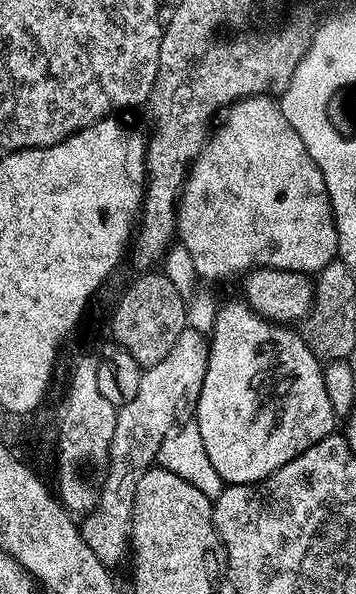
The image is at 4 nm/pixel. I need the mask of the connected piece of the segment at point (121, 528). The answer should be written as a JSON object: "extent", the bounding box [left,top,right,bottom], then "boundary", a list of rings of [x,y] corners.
{"extent":[79,326,209,566],"boundary":[[[186,326],[183,330],[183,334],[179,334],[178,340],[175,341],[175,346],[171,346],[171,354],[167,354],[167,358],[163,358],[163,362],[155,362],[155,366],[144,369],[141,374],[141,381],[139,382],[139,394],[135,394],[135,398],[131,398],[131,402],[127,402],[121,408],[117,409],[117,421],[115,422],[115,438],[111,440],[111,454],[109,455],[109,472],[105,475],[105,485],[101,488],[101,498],[97,503],[97,507],[92,512],[88,513],[80,521],[79,527],[81,529],[81,536],[87,542],[87,546],[91,546],[91,551],[95,553],[95,558],[99,558],[99,562],[103,562],[106,566],[114,566],[120,562],[121,558],[126,557],[127,551],[131,546],[131,533],[133,531],[133,503],[135,502],[135,486],[139,482],[139,478],[143,478],[143,474],[147,474],[149,468],[154,467],[155,461],[161,455],[161,443],[165,441],[165,437],[170,432],[174,431],[175,425],[178,423],[177,411],[181,408],[181,403],[184,400],[189,402],[196,401],[198,394],[201,392],[203,386],[203,378],[205,377],[205,371],[209,365],[209,340],[201,332],[196,332],[193,326]]]}

